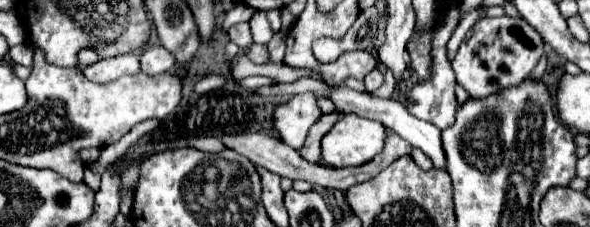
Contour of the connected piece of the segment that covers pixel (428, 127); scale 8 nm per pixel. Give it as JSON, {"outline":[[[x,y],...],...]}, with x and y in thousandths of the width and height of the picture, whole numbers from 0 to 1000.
{"outline":[[[576,379],[573,396],[566,396],[556,432],[569,458],[569,476],[573,476],[576,493],[603,493],[603,502],[610,502],[610,511],[617,511],[617,520],[631,520],[631,529],[647,537],[654,564],[661,564],[661,573],[668,573],[671,590],[678,590],[678,599],[681,599],[685,617],[692,617],[698,643],[712,652],[712,661],[736,714],[736,740],[739,740],[739,749],[756,749],[756,670],[753,670],[753,652],[749,652],[749,599],[746,599],[749,573],[746,573],[742,555],[729,546],[729,537],[719,537],[719,529],[712,529],[712,520],[702,520],[702,511],[688,485],[685,458],[678,458],[678,449],[671,449],[671,441],[637,432],[637,423],[620,414],[620,405],[610,414],[610,405],[600,405],[600,396],[586,388],[586,379]]]}

